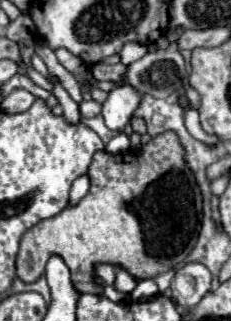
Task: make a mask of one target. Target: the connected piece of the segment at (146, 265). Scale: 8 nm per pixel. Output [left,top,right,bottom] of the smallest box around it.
[17,131,201,297]

